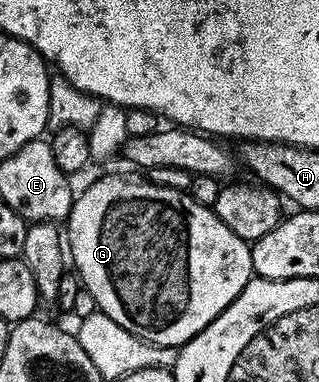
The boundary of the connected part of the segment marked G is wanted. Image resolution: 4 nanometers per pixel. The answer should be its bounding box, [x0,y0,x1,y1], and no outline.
[64,176,252,349]

